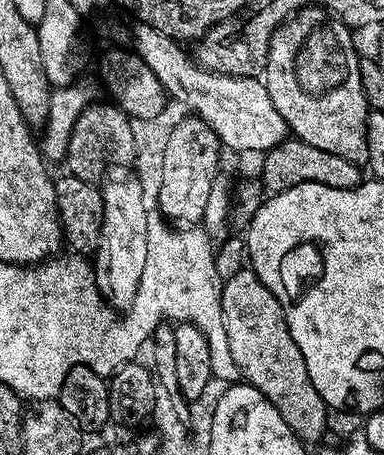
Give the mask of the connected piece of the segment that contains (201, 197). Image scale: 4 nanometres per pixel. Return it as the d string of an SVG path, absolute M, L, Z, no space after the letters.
M188 116L181 121L165 147L164 180L161 181L158 210L167 223L190 228L201 223L211 193L212 180L220 171L218 161L224 155L222 141L203 118Z

